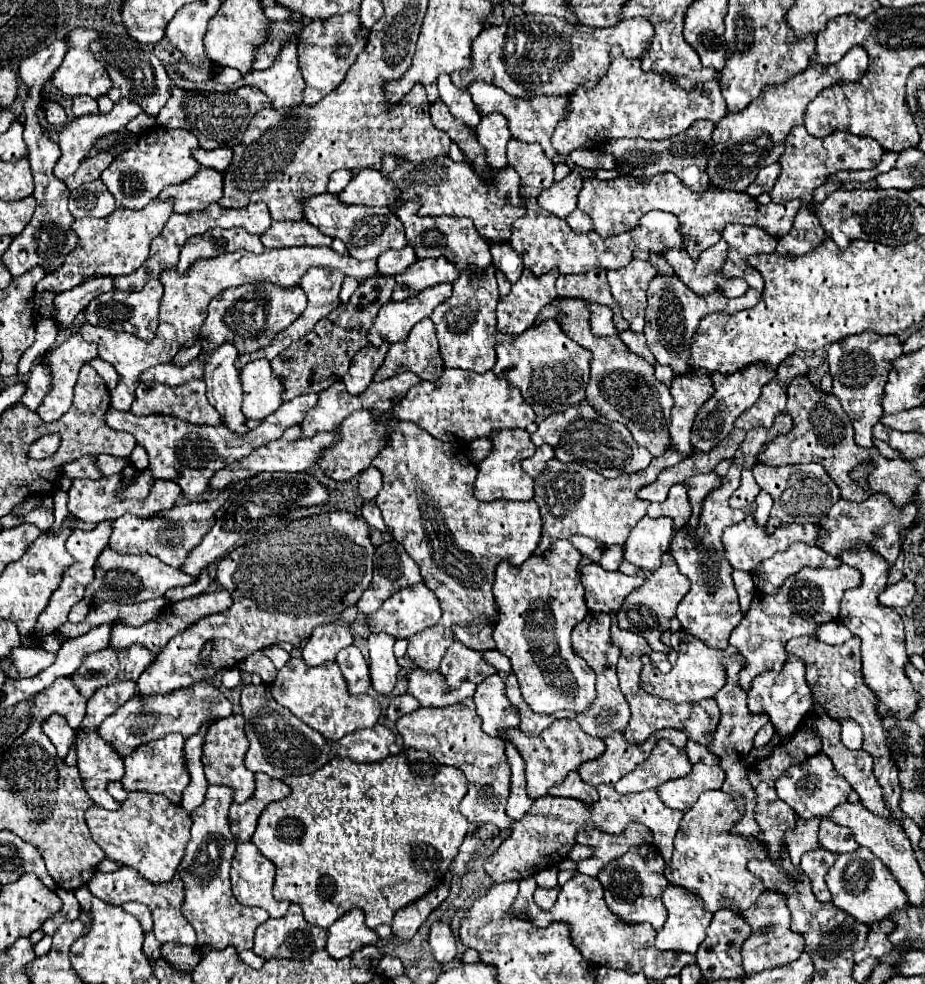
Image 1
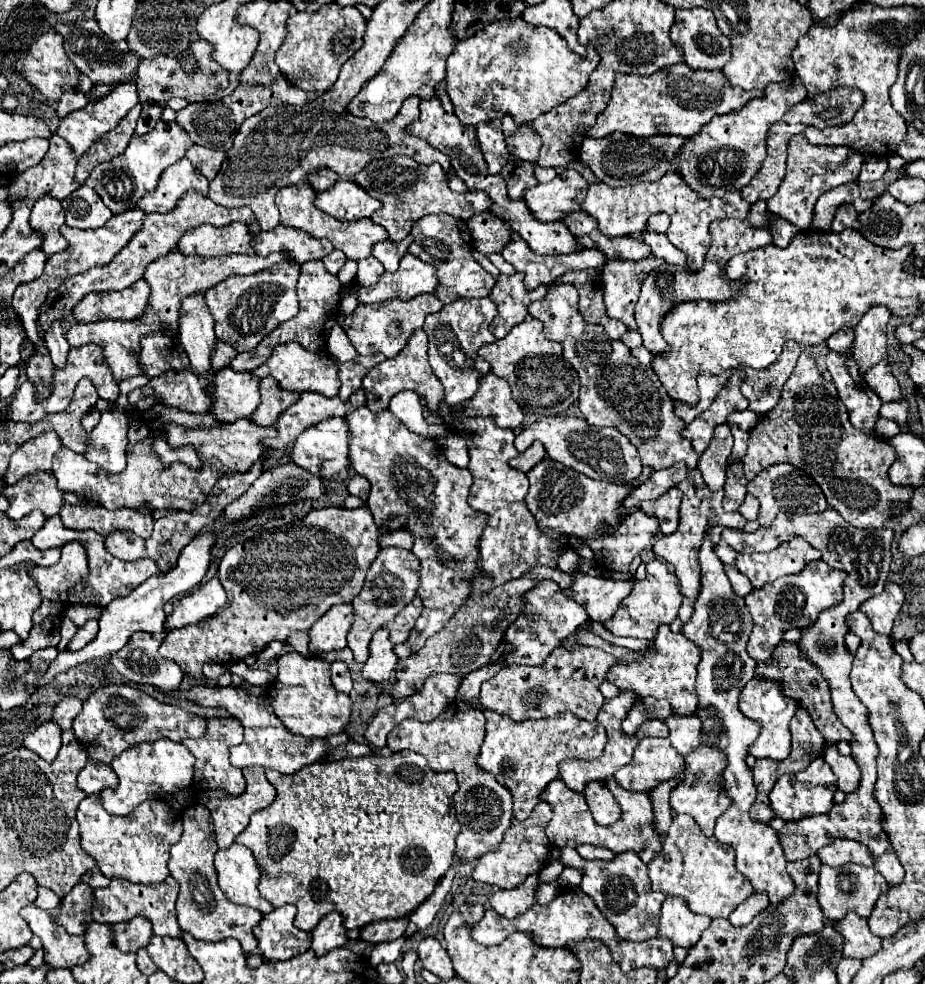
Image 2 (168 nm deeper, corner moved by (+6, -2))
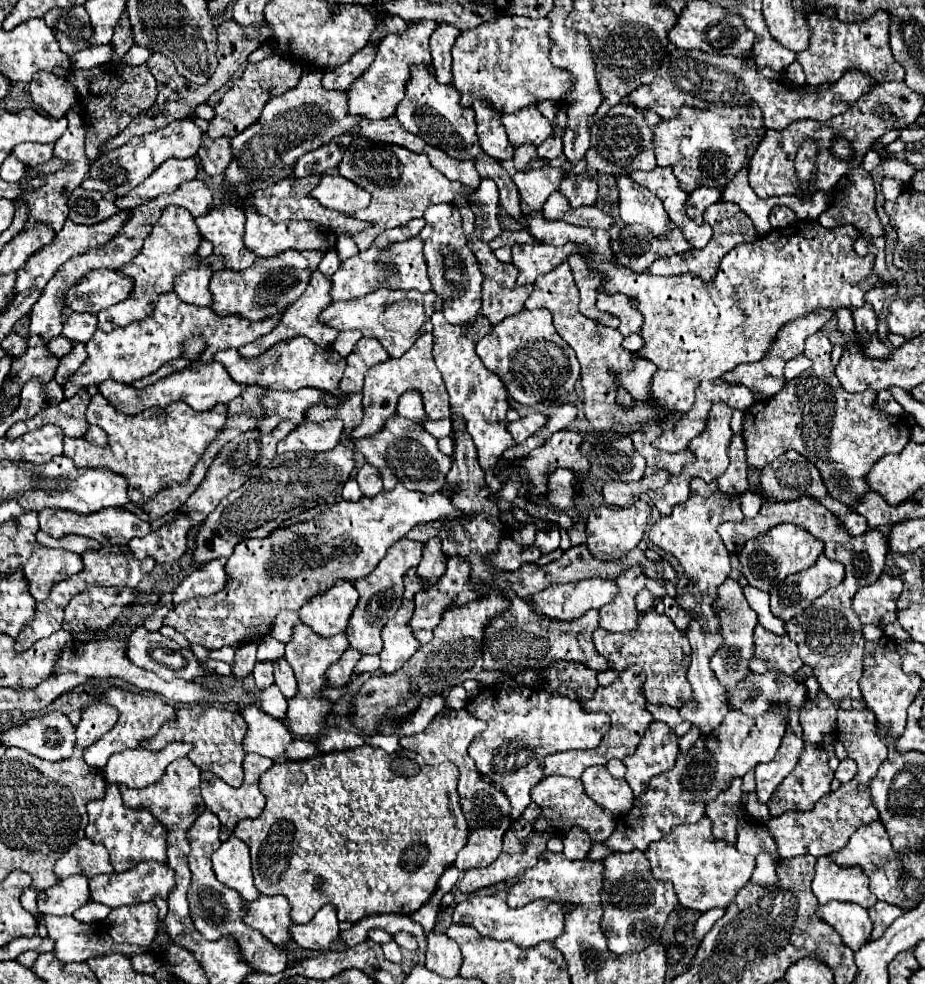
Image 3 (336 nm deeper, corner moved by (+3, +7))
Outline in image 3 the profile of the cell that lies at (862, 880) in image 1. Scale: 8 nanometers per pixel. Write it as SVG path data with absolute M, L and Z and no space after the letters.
M817 858L813 894L817 896L819 904L841 900L871 908L877 902L875 894L869 890L869 876L859 868L841 868L833 862L833 858Z

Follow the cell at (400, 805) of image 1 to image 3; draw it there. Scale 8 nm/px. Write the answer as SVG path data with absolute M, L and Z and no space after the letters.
M359 746L353 750L341 750L341 752L329 752L329 754L317 754L313 758L307 758L305 762L275 762L271 770L263 772L259 778L259 790L263 792L267 804L259 818L255 820L241 820L235 826L235 836L243 840L251 850L251 864L253 864L253 878L255 888L265 896L277 896L283 894L289 900L291 906L291 920L295 924L307 924L315 912L323 904L333 904L337 908L339 920L347 922L359 922L365 916L373 914L413 914L419 910L425 902L429 902L431 894L437 890L437 882L445 868L449 868L457 852L467 844L469 826L465 822L465 816L459 804L457 793L459 771L453 762L443 762L439 766L427 766L419 754L411 750L397 750L395 754L387 754L381 748L375 746Z

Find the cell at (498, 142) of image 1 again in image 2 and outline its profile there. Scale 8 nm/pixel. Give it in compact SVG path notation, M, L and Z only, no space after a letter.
M500 119L476 125L476 135L478 135L478 141L480 141L482 155L488 163L488 173L496 175L500 171L500 167L510 157L502 129L500 129Z

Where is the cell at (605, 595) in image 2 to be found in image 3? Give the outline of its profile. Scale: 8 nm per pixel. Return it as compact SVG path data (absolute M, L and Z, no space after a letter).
M589 578L571 584L571 588L565 590L565 596L561 596L559 600L561 606L539 606L539 594L533 596L533 604L539 612L547 614L549 618L571 622L581 618L587 610L603 608L607 602L611 602L611 598L615 598L617 592L619 588L611 580Z

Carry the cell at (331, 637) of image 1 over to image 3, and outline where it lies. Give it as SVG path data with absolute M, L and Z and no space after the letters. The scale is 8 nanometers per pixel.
M337 580L325 592L301 606L299 618L319 636L343 634L349 616L359 600L359 592L349 580Z

